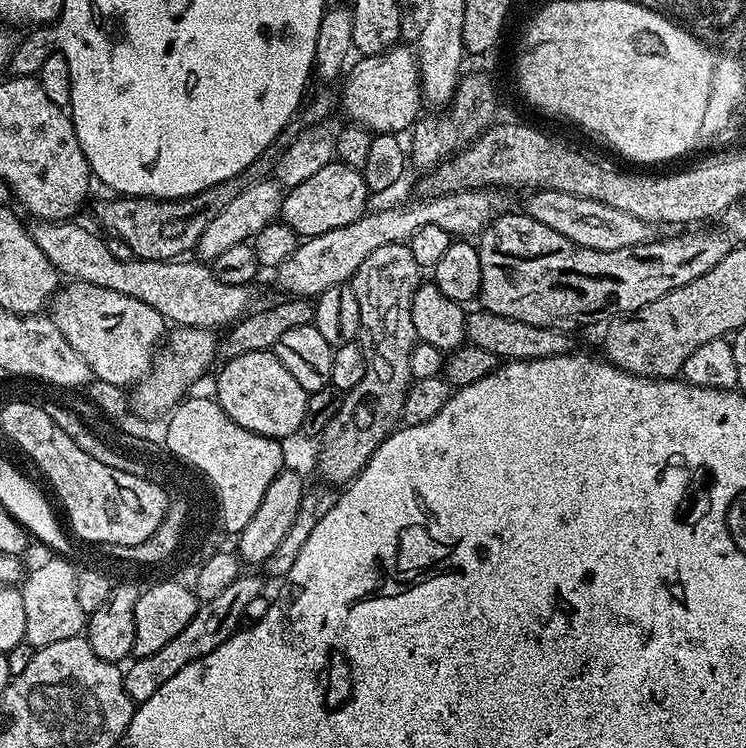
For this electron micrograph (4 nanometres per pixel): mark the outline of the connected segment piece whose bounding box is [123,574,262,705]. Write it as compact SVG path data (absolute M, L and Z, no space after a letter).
M242 574L234 582L230 582L230 586L222 590L222 594L203 601L197 607L194 618L190 618L190 622L186 622L186 627L175 638L170 638L170 642L166 642L162 650L149 656L137 656L127 665L129 668L123 669L126 694L137 705L146 702L146 698L152 697L169 678L174 678L178 670L190 666L190 662L198 658L206 658L210 650L218 650L218 646L222 646L222 642L226 642L241 627L247 604L261 594L259 578Z

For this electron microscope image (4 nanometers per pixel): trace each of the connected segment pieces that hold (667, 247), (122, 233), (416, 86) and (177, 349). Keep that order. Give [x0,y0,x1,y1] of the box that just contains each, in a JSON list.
[[478,211,730,330],[94,174,249,259],[338,46,421,134],[130,327,218,416]]

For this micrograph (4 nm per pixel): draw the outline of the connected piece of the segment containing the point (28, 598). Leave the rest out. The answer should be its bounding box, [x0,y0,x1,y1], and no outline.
[19,559,86,649]

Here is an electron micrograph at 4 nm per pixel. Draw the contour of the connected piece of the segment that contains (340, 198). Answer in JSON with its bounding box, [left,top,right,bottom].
[278,162,370,238]

